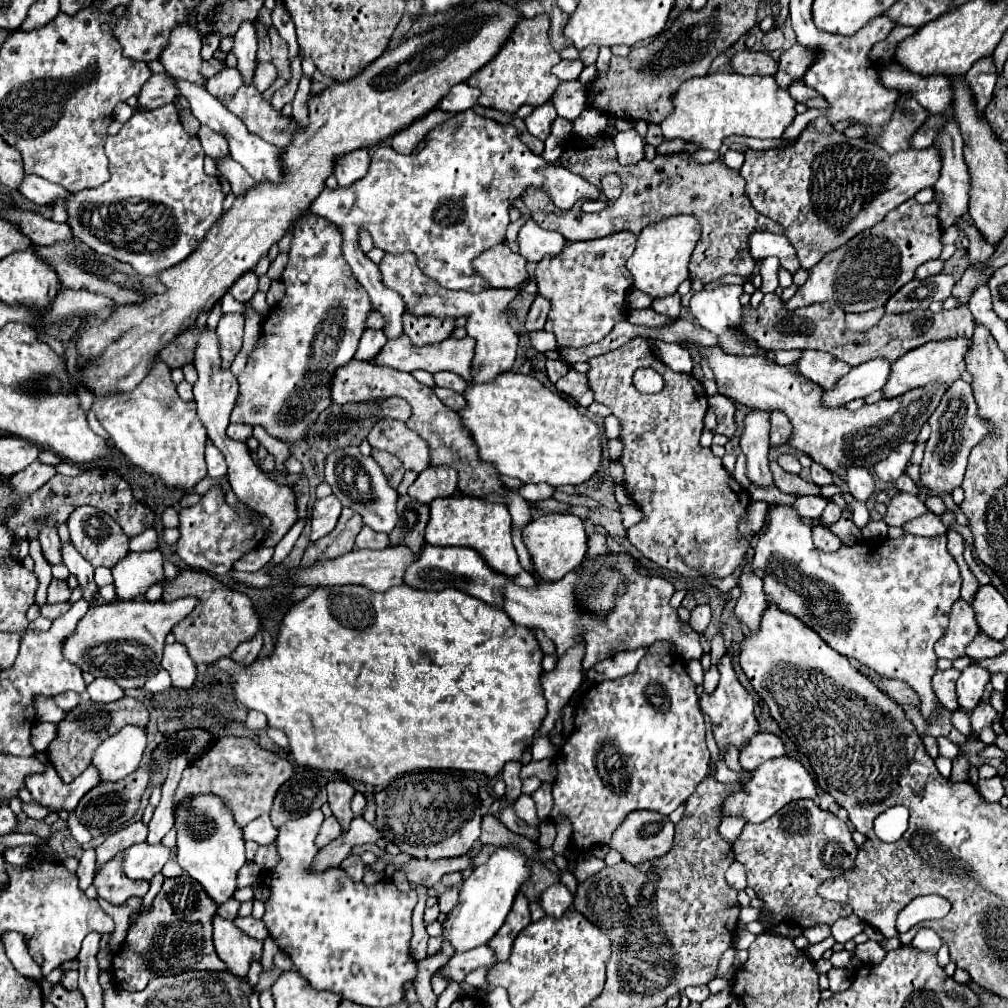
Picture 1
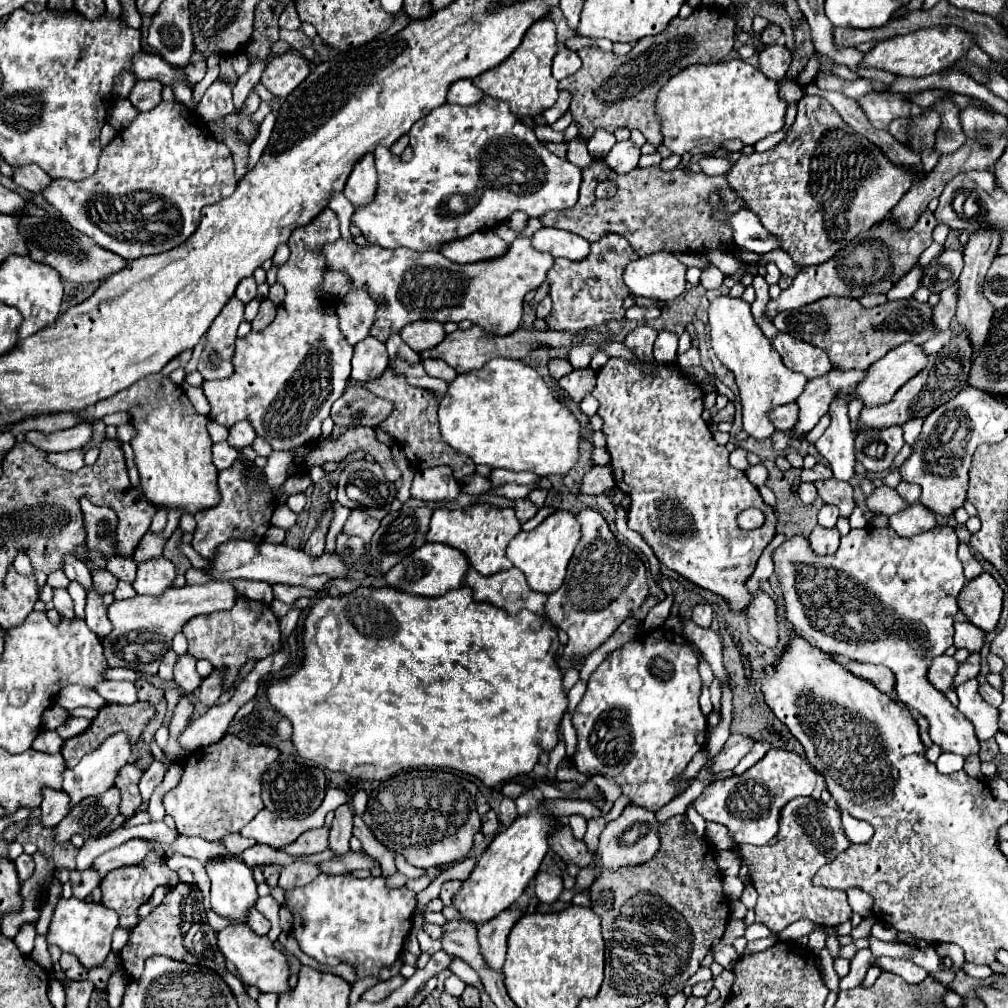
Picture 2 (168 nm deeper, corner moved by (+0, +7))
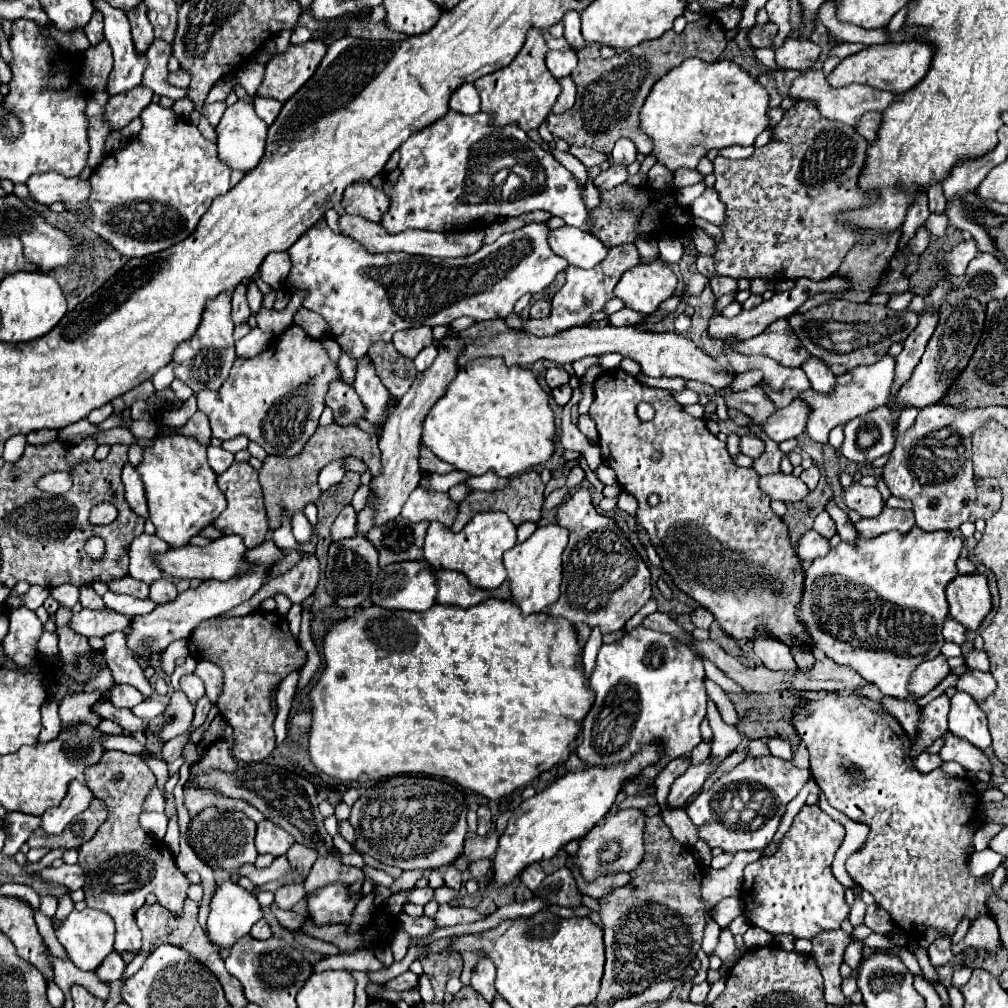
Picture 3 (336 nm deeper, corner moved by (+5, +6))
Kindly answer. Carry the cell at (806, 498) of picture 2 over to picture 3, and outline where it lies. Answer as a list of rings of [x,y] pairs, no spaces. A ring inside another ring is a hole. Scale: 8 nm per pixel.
[[[766,474],[760,478],[760,488],[772,498],[780,502],[798,502],[808,494],[808,486],[792,476],[792,474]]]

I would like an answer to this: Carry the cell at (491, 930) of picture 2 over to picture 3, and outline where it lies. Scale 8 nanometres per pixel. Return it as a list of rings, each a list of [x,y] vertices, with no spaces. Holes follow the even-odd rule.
[[[480,960],[472,972],[472,980],[470,980],[470,986],[480,994],[484,996],[484,1000],[492,1002],[494,996],[496,996],[496,988],[494,988],[494,978],[496,978],[496,966],[492,964],[492,960]]]

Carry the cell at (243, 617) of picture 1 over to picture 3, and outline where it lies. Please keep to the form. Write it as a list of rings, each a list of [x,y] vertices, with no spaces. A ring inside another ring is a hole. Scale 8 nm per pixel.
[[[254,612],[244,618],[206,620],[190,638],[190,656],[210,660],[224,670],[224,692],[218,710],[234,728],[232,754],[242,762],[262,762],[274,750],[274,712],[270,696],[278,684],[294,670],[306,664],[306,652],[300,648],[288,628],[288,620],[272,612]]]

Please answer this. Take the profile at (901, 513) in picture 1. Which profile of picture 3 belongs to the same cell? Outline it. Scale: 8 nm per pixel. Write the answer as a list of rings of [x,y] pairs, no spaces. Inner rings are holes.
[[[854,482],[850,488],[844,490],[844,504],[850,510],[856,510],[862,518],[874,518],[884,508],[880,492],[876,488],[862,486],[860,482]]]

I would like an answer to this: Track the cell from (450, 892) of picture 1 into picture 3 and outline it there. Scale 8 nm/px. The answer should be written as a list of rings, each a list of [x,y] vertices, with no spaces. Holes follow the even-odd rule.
[[[450,864],[450,866],[446,868],[444,880],[446,880],[446,886],[452,888],[452,890],[460,890],[460,888],[462,888],[462,872],[460,872],[454,864]]]

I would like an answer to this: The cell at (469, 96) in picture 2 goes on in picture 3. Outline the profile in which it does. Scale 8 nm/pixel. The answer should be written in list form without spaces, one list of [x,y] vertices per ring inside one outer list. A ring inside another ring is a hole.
[[[464,84],[450,98],[450,108],[460,114],[476,114],[480,110],[480,96],[474,84]]]

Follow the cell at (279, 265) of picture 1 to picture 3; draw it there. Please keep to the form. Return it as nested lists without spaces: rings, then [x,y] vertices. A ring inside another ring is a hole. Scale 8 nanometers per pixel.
[[[296,291],[292,294],[289,304],[282,311],[268,310],[264,306],[256,315],[258,327],[265,333],[275,337],[292,325],[293,316],[300,306],[306,292]]]

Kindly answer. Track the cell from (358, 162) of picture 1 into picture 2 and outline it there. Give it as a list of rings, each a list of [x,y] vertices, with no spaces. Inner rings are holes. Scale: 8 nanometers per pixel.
[[[367,153],[353,165],[343,195],[355,205],[363,205],[371,201],[371,197],[375,195],[375,187],[377,187],[375,161],[373,161],[373,153]]]

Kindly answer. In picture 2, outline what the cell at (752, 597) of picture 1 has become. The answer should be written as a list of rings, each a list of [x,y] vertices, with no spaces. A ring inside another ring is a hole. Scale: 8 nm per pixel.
[[[765,591],[751,595],[751,603],[745,609],[749,633],[765,647],[777,645],[777,621],[775,621],[775,603]]]

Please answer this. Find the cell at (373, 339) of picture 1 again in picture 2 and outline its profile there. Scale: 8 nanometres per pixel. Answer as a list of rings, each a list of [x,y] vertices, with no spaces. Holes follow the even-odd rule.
[[[365,337],[355,345],[353,355],[353,373],[351,377],[357,381],[369,381],[379,377],[389,365],[385,343],[379,343],[375,337]]]

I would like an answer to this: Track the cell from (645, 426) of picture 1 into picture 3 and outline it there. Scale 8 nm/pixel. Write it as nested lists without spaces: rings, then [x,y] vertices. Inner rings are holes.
[[[606,370],[594,382],[594,402],[590,416],[598,426],[598,446],[602,460],[616,472],[618,484],[624,492],[638,500],[638,524],[648,532],[652,546],[658,550],[662,568],[672,576],[674,584],[714,614],[720,628],[734,640],[754,642],[756,632],[762,628],[766,636],[784,642],[786,646],[798,646],[814,650],[810,644],[810,632],[802,628],[798,620],[798,600],[804,588],[804,568],[796,550],[790,544],[788,528],[770,508],[770,498],[758,488],[760,476],[754,468],[738,468],[722,440],[708,432],[702,418],[694,418],[682,410],[668,390],[650,388],[640,384],[624,370]],[[638,402],[650,402],[656,416],[650,422],[642,422],[636,414]],[[660,450],[662,458],[652,460],[652,452]],[[658,494],[660,504],[650,506],[648,496]]]

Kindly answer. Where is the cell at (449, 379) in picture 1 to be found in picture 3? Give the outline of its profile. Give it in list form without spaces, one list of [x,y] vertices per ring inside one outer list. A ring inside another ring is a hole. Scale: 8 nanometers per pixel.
[[[430,344],[430,346],[426,346],[416,358],[414,358],[414,364],[416,364],[416,370],[418,372],[424,372],[432,362],[434,362],[434,358],[436,358],[436,352],[438,352],[438,348],[436,348],[436,344]]]

